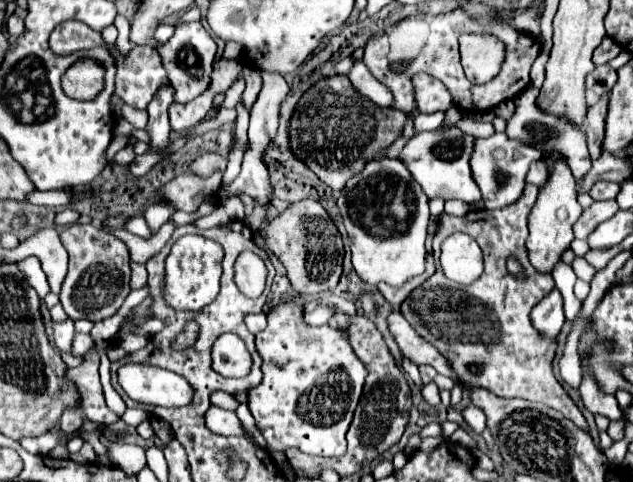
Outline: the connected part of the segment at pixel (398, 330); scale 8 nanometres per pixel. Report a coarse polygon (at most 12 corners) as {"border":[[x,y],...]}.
{"border":[[399,310],[389,314],[389,332],[413,364],[451,374],[447,360],[409,326]]}

